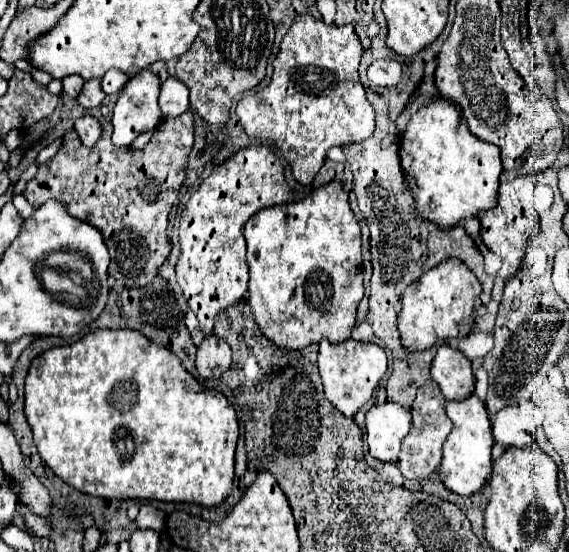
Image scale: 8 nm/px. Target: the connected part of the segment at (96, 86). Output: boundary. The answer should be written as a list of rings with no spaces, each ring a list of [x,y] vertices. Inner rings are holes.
[[[87,80],[81,94],[77,96],[77,102],[83,108],[93,108],[93,106],[99,106],[103,98],[105,98],[105,92],[101,88],[101,80]]]

